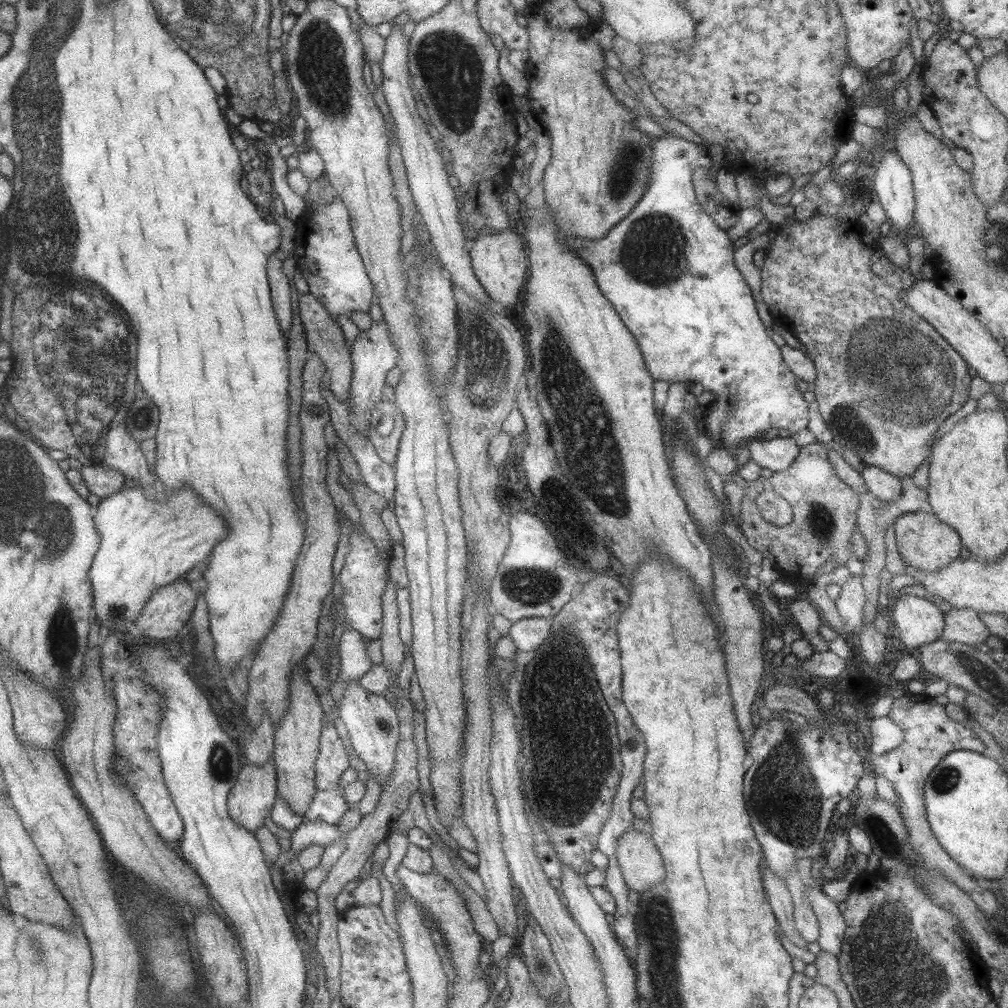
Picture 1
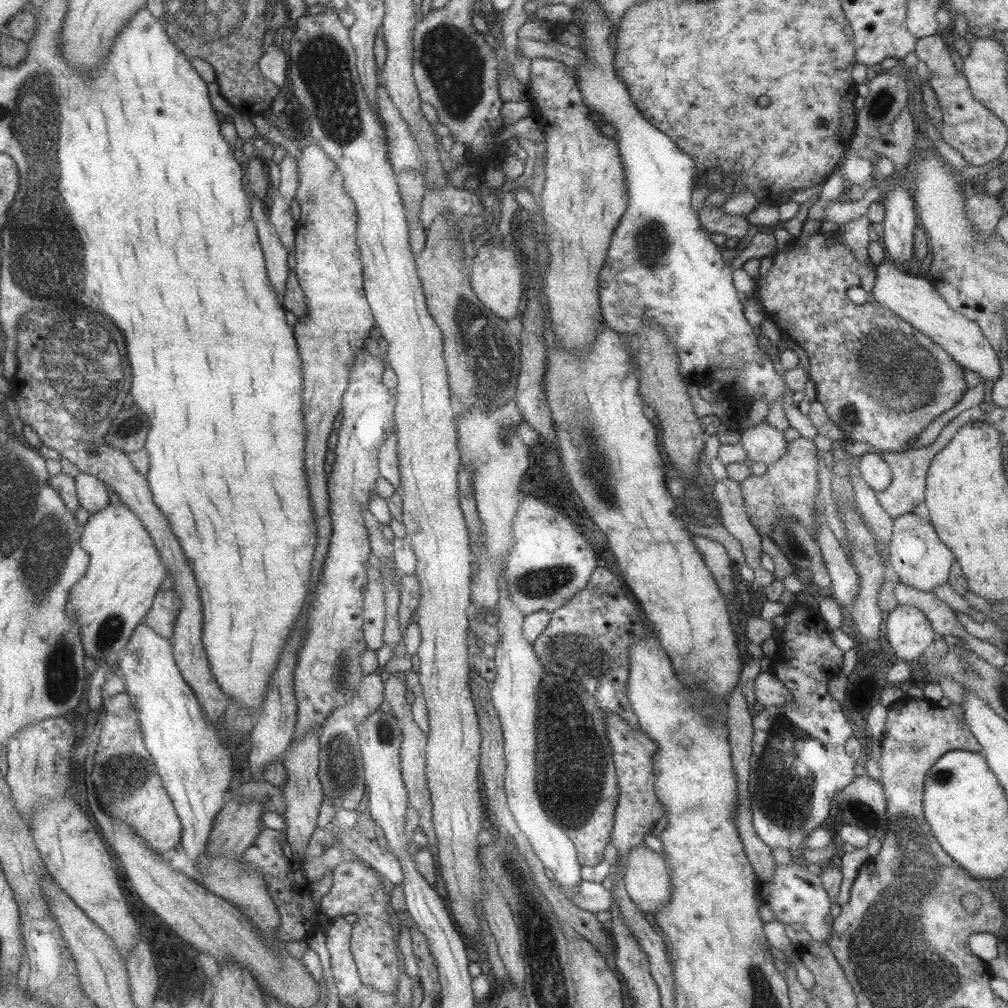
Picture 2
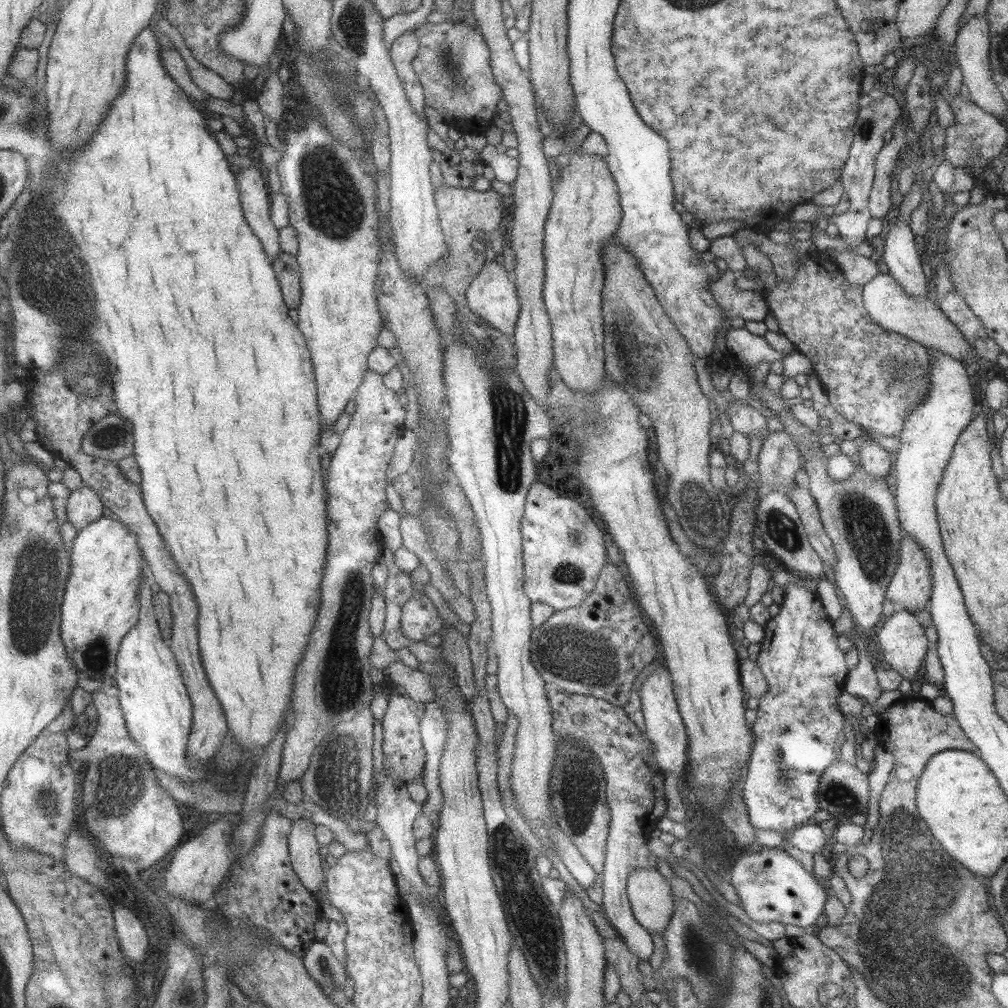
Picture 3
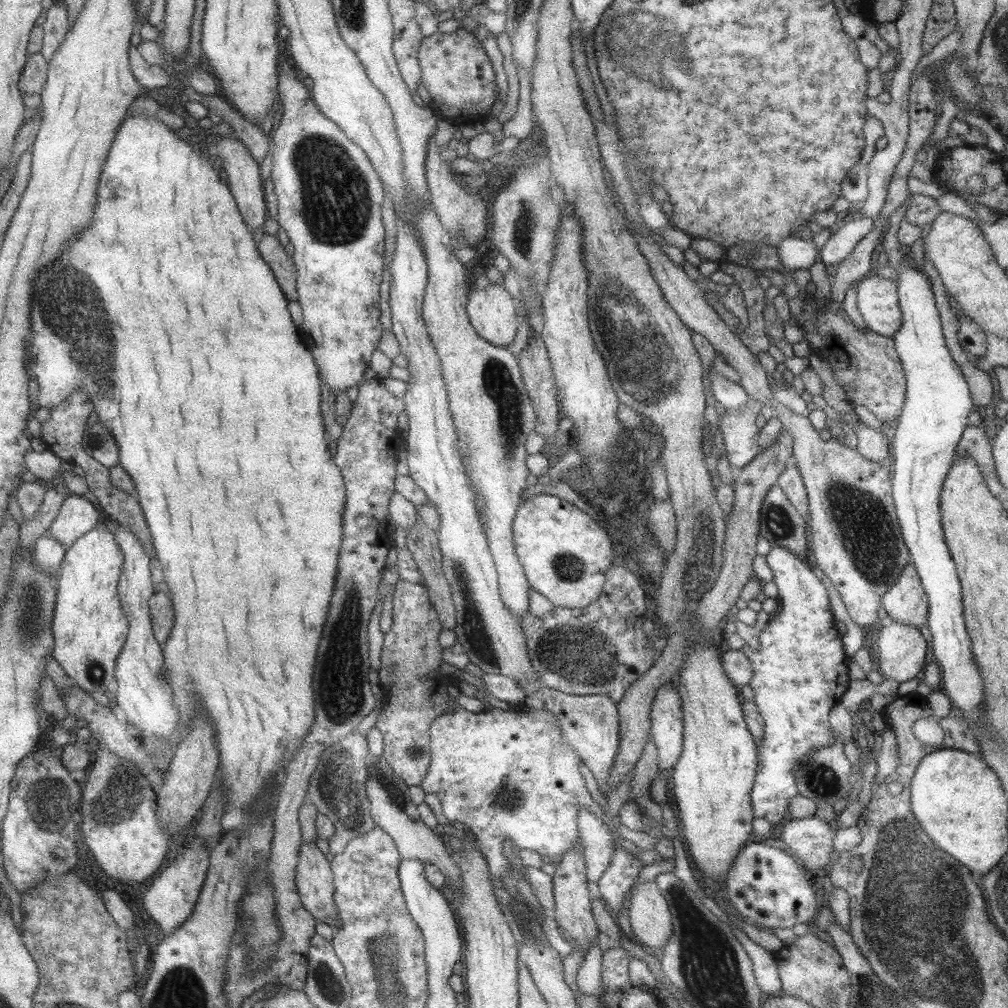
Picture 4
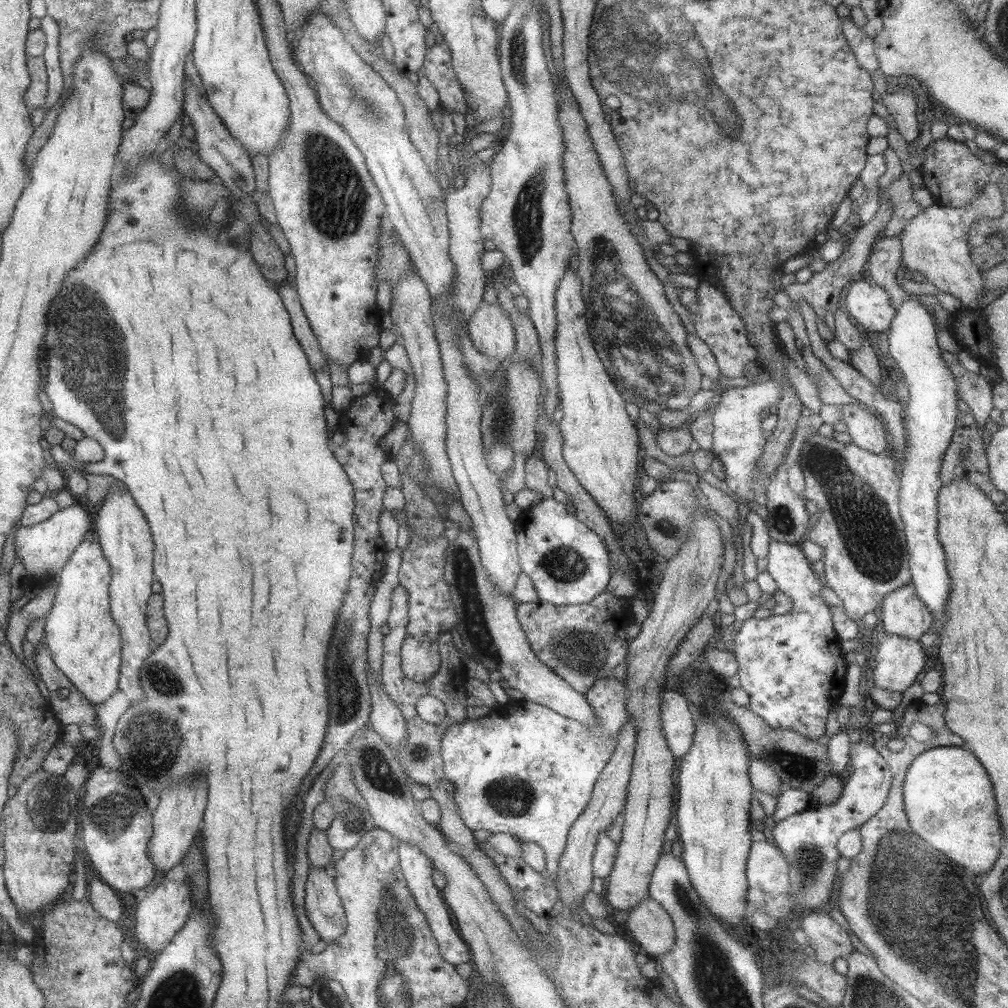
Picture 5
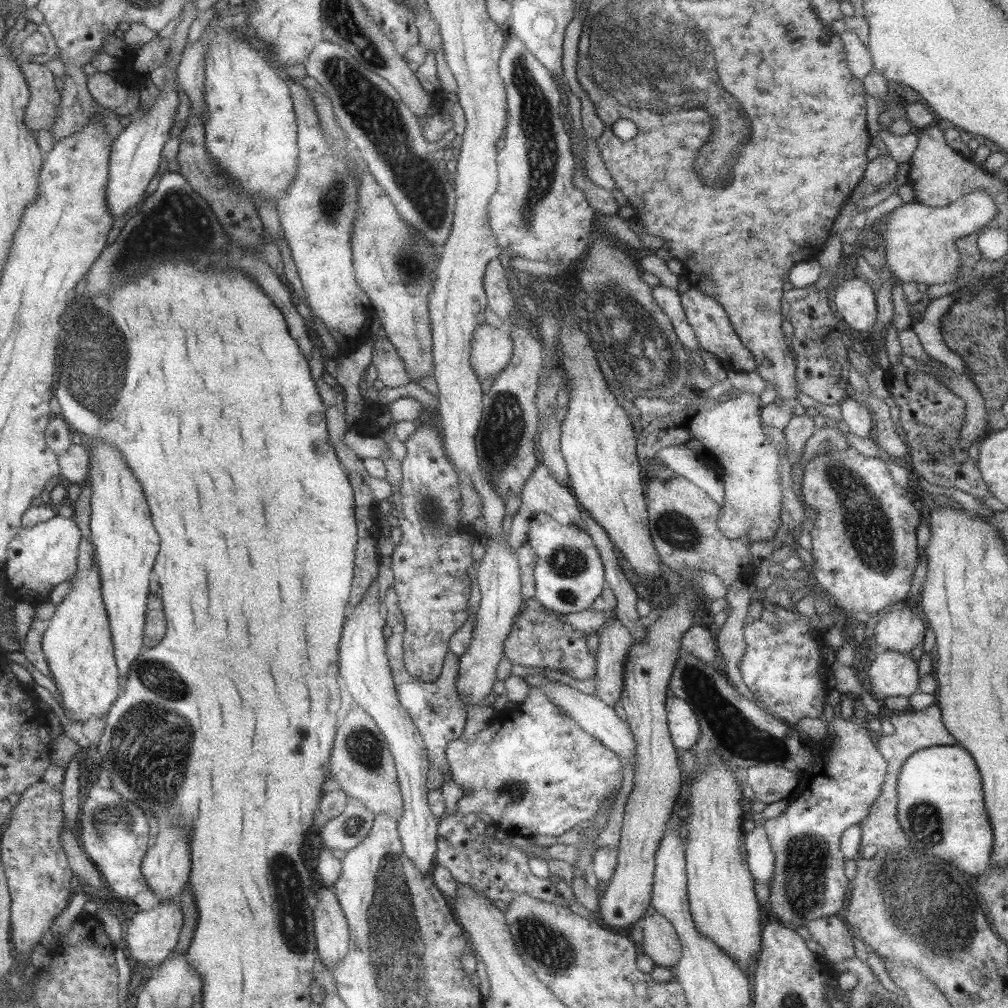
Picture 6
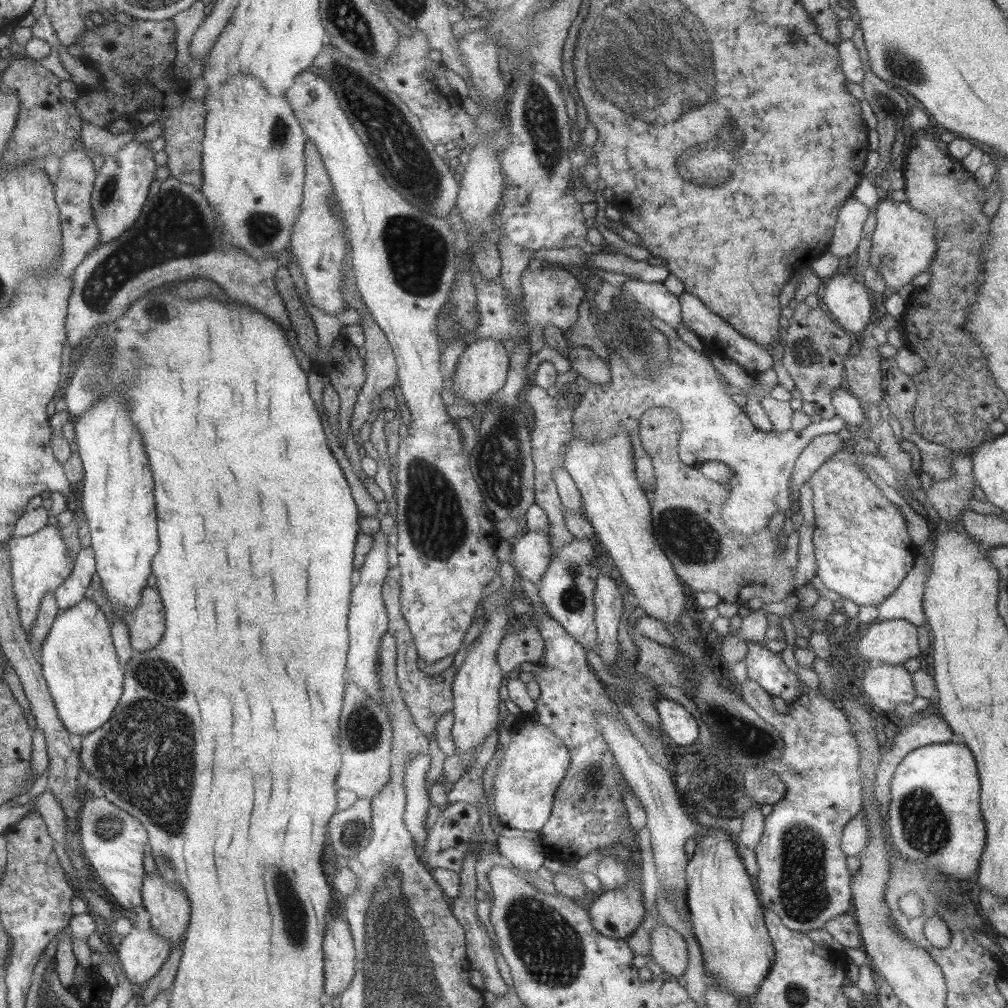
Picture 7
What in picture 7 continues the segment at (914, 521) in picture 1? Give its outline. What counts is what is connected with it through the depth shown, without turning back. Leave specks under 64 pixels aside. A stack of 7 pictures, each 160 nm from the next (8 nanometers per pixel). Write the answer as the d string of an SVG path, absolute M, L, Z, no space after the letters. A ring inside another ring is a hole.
M898 619L872 623L856 642L858 656L871 665L902 665L920 653L915 627L910 622Z

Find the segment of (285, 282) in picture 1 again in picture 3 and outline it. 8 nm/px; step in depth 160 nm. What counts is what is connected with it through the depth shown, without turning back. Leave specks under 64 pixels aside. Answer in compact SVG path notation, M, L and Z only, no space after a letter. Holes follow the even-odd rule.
M253 165L241 167L235 174L241 212L252 233L260 240L264 253L273 258L280 250L278 230L270 219L270 194L259 170Z

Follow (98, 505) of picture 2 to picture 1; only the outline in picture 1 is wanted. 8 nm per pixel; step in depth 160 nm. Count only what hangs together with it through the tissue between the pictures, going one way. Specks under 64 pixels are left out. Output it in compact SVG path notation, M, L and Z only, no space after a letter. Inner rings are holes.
M82 466L79 472L83 477L83 483L87 484L87 489L99 499L109 497L116 490L119 491L125 481L125 477L119 474L119 471L113 471L109 467Z

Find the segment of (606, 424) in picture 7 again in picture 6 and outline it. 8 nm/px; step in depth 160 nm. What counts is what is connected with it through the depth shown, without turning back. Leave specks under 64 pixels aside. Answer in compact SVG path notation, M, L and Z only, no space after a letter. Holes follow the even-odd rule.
M689 367L686 368L688 370L688 378L686 385L684 388L686 392L679 392L676 394L675 397L684 396L686 398L686 407L681 409L680 411L675 411L673 414L664 417L651 417L651 416L641 416L640 417L640 425L641 425L641 432L636 435L636 457L638 460L639 467L643 473L643 476L646 478L647 473L651 469L651 465L653 461L656 460L656 451L659 450L659 446L657 446L657 436L659 436L659 432L662 429L665 429L669 426L673 427L681 427L681 438L675 438L675 440L671 440L671 446L684 446L685 448L689 448L693 450L694 454L697 454L697 457L705 464L708 465L715 474L720 478L721 483L724 487L724 498L723 504L720 505L721 510L719 510L719 516L716 518L716 527L719 531L729 539L736 539L741 537L749 537L750 543L752 542L761 542L766 540L771 540L778 528L780 528L780 518L779 518L779 509L781 509L781 484L779 484L779 463L780 463L780 450L774 445L774 442L771 442L767 436L765 436L764 432L762 431L762 422L760 421L760 413L759 410L761 409L761 403L758 399L759 394L751 394L751 392L736 392L736 396L734 398L728 399L720 402L716 400L716 398L707 396L705 391L697 389L693 384L693 380L689 375Z

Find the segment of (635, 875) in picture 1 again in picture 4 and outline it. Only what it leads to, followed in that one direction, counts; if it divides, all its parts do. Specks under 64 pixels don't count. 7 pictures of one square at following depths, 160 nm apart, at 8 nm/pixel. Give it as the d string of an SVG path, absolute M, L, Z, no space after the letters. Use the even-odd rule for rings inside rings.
M654 881L633 889L629 901L629 924L638 945L663 949L672 935L672 918L665 897Z

